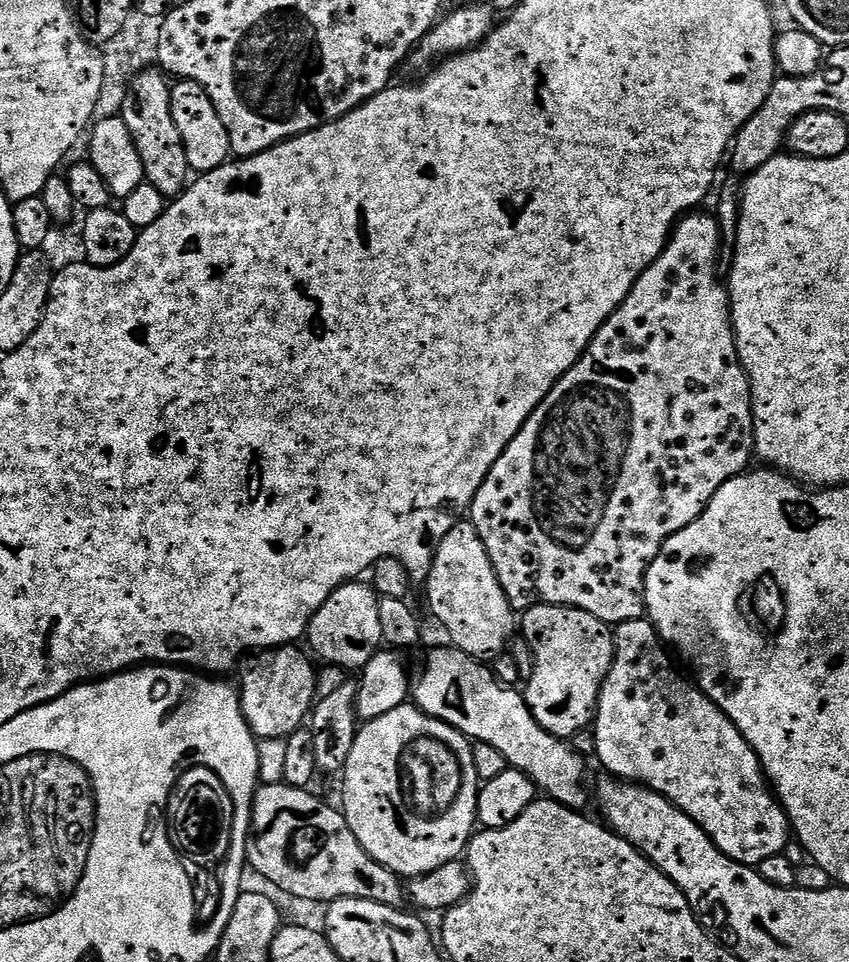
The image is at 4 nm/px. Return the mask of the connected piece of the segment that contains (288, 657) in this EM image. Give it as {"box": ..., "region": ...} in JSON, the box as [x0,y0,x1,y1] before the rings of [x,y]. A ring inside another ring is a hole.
{"box":[240,646,317,740],"region":[[[281,646],[260,650],[251,658],[245,659],[240,672],[240,704],[244,708],[244,717],[257,740],[293,736],[306,721],[317,703],[316,677],[317,665],[312,665],[313,657],[300,646]],[[256,656],[256,657],[255,657]],[[312,659],[312,660],[311,660]],[[248,660],[248,661],[247,661]]]}

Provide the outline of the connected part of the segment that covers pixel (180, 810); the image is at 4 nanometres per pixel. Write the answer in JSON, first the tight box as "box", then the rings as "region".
{"box":[166,766,237,868],"region":[[[193,766],[181,772],[172,789],[172,797],[168,799],[166,819],[173,846],[189,865],[212,868],[227,861],[234,839],[232,828],[237,827],[236,807],[228,787],[214,770]]]}

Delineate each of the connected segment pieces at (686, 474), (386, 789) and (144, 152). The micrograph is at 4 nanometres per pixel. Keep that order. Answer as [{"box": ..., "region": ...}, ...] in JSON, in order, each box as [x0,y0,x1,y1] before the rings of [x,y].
[{"box":[470,214,756,626],"region":[[[700,214],[685,215],[673,227],[672,235],[669,236],[668,244],[662,250],[660,257],[641,274],[638,282],[634,282],[634,286],[630,290],[630,294],[622,302],[622,306],[618,306],[618,310],[614,310],[611,318],[600,327],[598,334],[589,342],[588,349],[580,356],[580,361],[553,386],[550,394],[546,394],[546,398],[540,403],[538,410],[534,410],[534,414],[530,414],[530,418],[522,426],[522,430],[518,430],[518,434],[512,439],[510,446],[506,446],[506,450],[498,458],[498,462],[494,462],[490,474],[482,482],[482,486],[474,498],[470,509],[470,522],[478,530],[478,538],[482,538],[482,546],[486,546],[486,554],[490,554],[490,562],[498,574],[498,582],[502,586],[506,598],[511,602],[513,609],[527,610],[539,604],[560,604],[563,608],[580,608],[584,612],[594,614],[594,618],[598,618],[602,623],[609,626],[630,622],[631,620],[645,619],[644,579],[648,573],[648,567],[652,565],[654,558],[660,553],[664,543],[674,534],[678,534],[678,530],[690,526],[690,522],[697,520],[706,510],[710,498],[714,498],[714,494],[731,476],[740,475],[753,463],[751,460],[754,460],[756,450],[756,443],[754,442],[756,421],[752,414],[752,387],[748,381],[746,370],[740,361],[740,354],[736,345],[736,331],[732,325],[732,300],[728,297],[728,290],[725,281],[722,279],[722,272],[720,276],[720,252],[722,253],[720,221],[712,214],[708,214],[708,216],[696,215]]]},{"box":[342,702,482,878],"region":[[[405,702],[382,718],[367,721],[357,731],[354,750],[346,758],[342,773],[344,804],[342,811],[354,838],[362,842],[362,850],[382,866],[401,878],[430,874],[446,862],[461,859],[468,841],[478,828],[476,811],[482,781],[474,770],[473,741],[454,726],[428,716],[423,709]]]},{"box":[122,71,190,198],"region":[[[142,71],[128,85],[128,97],[122,113],[122,119],[134,138],[134,146],[138,146],[145,181],[154,185],[165,198],[179,196],[190,180],[186,146],[182,142],[182,134],[178,134],[178,126],[174,126],[171,97],[172,84],[163,71]]]}]

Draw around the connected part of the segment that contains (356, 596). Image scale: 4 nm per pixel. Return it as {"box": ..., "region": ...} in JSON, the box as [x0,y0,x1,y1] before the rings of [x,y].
{"box":[307,582,384,670],"region":[[[349,582],[334,590],[334,594],[326,598],[324,605],[312,615],[308,624],[307,647],[317,657],[320,655],[325,665],[336,664],[345,670],[363,670],[384,644],[382,621],[378,618],[380,596],[371,583],[360,583],[364,582]]]}

